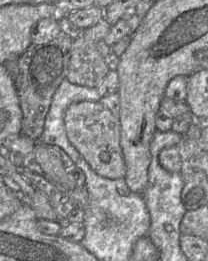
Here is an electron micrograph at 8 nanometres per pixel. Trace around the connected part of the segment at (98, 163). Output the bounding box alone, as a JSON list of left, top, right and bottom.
[64,101,126,180]

